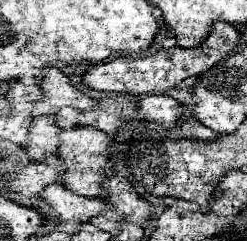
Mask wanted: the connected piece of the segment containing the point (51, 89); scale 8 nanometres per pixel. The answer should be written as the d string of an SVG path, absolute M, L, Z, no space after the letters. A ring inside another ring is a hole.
M47 67L45 69L45 77L41 81L41 91L43 91L43 97L33 105L33 111L31 111L33 117L57 113L57 109L65 107L65 105L81 109L81 111L91 109L95 105L95 101L91 97L87 97L85 93L77 91L69 83L67 75L63 75L55 67Z

